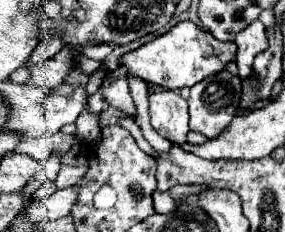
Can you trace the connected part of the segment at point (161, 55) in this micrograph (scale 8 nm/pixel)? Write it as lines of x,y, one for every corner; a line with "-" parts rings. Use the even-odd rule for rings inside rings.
185,20
175,24
169,32
147,42
145,46
123,54
119,58
119,66
123,66
129,76
137,76
147,84
161,86
165,90
181,90
191,88
203,78
221,72
227,66
227,62
235,60
235,52
237,52
235,44
221,44
219,40
213,40
209,32

